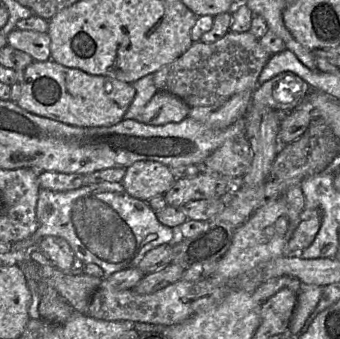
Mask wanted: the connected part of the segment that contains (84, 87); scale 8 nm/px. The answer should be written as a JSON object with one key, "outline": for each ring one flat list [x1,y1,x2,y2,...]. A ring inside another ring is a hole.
{"outline":[[53,60,34,61,24,69,22,93,16,102,20,108,41,116,77,127,107,127,123,120,136,90,132,84,111,77,91,75,77,68,63,66]]}

